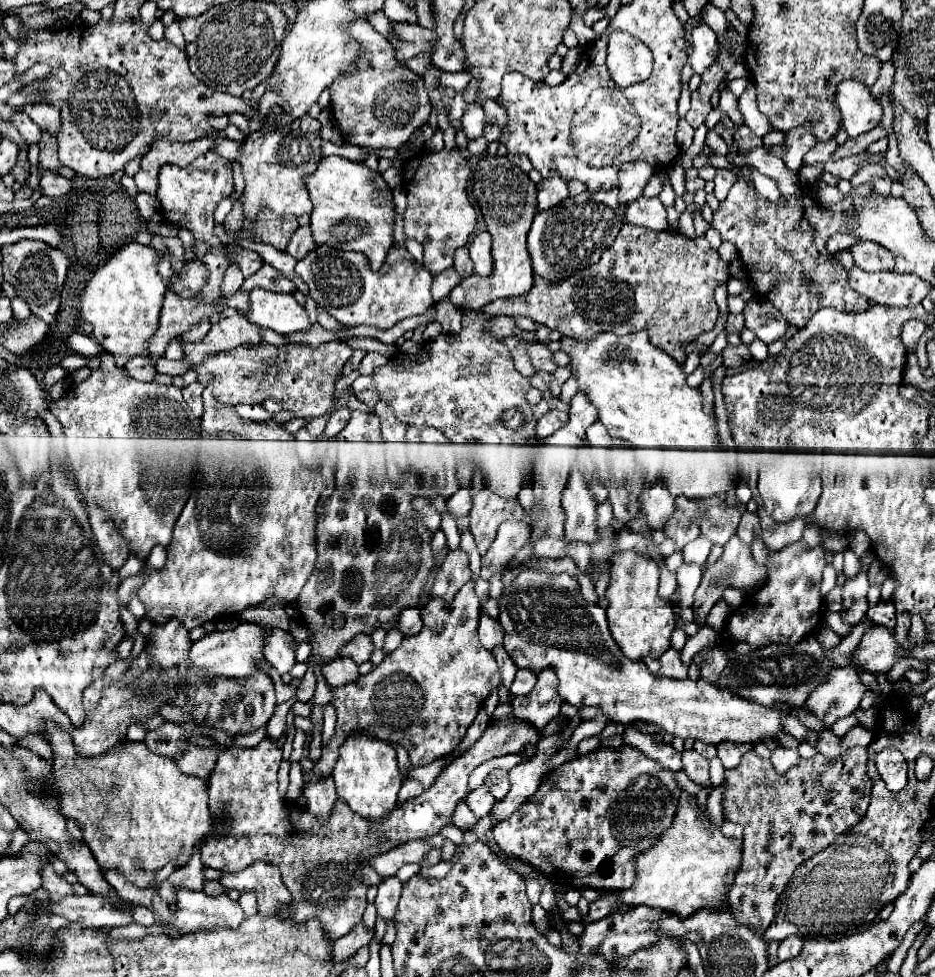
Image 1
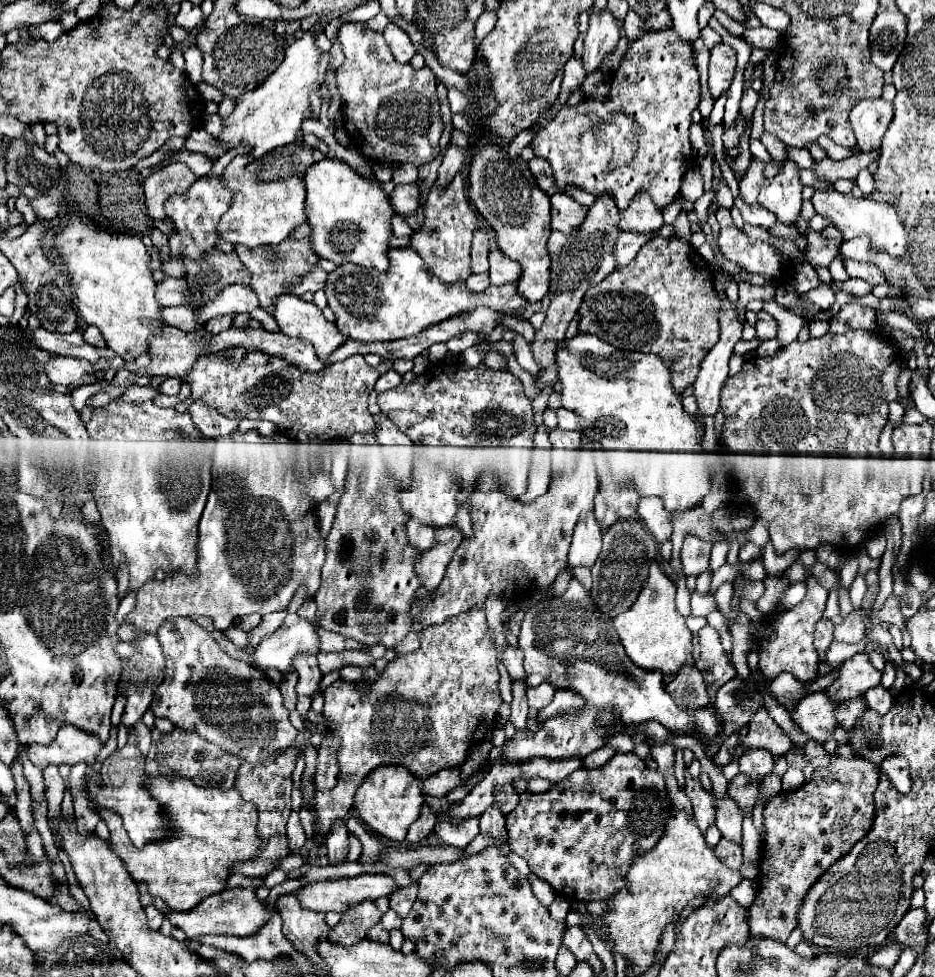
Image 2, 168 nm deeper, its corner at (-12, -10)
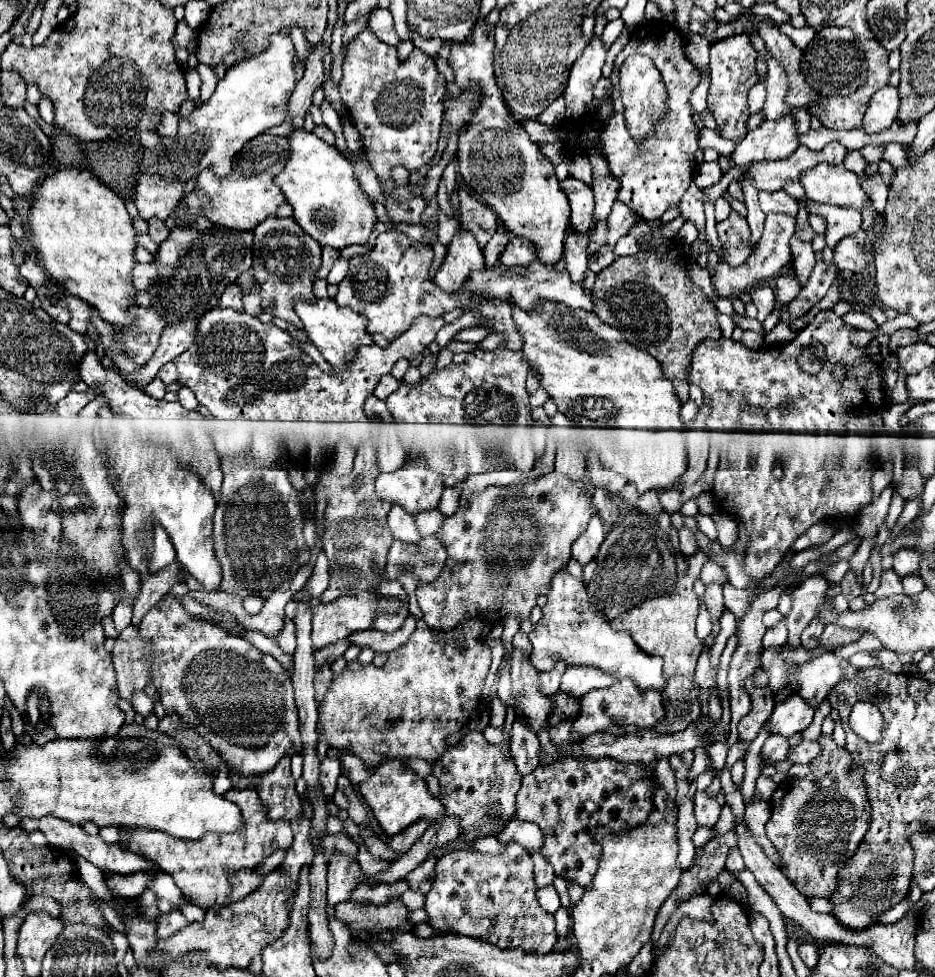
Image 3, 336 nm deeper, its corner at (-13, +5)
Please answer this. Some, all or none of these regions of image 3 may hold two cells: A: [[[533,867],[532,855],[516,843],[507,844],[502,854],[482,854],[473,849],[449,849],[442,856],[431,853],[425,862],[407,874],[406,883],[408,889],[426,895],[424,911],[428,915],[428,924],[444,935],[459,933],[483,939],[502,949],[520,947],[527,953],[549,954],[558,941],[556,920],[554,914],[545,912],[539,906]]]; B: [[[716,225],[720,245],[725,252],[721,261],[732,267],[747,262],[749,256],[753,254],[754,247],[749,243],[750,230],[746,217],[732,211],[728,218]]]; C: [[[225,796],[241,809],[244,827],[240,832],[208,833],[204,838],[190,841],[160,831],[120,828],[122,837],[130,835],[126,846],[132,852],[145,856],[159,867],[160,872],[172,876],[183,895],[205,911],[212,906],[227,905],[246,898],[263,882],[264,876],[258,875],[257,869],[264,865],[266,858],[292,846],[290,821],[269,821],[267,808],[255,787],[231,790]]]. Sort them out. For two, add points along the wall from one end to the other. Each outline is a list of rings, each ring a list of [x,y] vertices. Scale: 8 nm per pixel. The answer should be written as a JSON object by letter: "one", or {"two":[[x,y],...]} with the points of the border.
{"A":{"two":[[440,856],[434,865],[435,877],[426,895]]},"B":"one","C":"one"}

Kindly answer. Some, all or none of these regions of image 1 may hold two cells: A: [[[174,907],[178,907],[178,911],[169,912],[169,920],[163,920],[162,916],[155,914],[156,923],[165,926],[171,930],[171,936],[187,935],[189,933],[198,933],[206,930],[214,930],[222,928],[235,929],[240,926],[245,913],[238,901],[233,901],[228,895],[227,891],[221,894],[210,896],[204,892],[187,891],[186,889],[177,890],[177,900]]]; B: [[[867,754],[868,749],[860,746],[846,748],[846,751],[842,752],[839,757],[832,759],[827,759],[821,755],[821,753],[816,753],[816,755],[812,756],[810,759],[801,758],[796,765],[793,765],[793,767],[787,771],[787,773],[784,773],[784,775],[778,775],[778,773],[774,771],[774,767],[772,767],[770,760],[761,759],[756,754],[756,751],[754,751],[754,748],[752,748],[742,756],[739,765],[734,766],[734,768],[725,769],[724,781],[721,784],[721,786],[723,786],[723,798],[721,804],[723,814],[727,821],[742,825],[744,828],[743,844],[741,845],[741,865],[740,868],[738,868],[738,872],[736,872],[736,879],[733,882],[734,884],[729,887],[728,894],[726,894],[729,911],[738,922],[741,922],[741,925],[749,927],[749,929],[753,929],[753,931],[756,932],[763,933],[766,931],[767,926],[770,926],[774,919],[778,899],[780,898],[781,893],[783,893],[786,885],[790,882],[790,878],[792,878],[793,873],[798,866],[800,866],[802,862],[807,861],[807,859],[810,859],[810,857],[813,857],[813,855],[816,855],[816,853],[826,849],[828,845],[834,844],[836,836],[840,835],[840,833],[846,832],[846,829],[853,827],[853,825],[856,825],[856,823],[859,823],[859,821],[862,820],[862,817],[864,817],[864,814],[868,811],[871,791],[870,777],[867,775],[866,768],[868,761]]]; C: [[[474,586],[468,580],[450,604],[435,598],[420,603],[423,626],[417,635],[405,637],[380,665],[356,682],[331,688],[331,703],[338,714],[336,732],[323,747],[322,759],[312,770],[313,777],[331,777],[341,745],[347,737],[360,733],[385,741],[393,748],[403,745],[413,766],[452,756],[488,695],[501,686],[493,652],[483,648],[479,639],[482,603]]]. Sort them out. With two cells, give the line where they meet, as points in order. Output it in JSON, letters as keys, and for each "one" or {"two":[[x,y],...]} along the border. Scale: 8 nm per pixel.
{"A":"one","B":"one","C":"one"}

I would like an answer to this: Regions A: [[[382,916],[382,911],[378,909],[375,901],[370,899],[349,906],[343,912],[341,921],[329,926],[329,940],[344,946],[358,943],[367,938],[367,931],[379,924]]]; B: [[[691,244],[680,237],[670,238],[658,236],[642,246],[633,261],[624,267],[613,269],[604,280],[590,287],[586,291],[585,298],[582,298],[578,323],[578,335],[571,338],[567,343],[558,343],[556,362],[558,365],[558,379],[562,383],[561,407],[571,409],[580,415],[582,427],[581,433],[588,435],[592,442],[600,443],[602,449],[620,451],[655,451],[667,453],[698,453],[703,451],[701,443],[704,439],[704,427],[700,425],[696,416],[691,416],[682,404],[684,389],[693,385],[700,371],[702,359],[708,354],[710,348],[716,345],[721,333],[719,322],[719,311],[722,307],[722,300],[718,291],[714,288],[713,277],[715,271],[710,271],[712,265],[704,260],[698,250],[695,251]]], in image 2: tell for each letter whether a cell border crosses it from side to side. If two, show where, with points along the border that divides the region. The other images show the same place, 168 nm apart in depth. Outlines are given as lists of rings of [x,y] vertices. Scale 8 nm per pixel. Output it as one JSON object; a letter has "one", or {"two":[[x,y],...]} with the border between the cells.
{"A":"one","B":{"two":[[579,334],[593,334],[624,350],[654,352],[670,370],[672,386],[680,393]]}}

